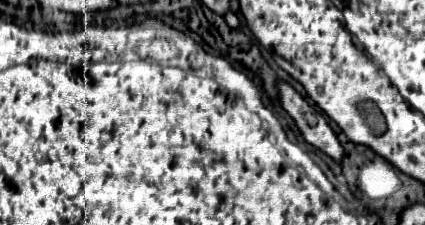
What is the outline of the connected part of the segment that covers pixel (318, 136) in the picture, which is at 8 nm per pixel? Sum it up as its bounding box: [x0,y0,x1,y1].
[278,83,344,161]

